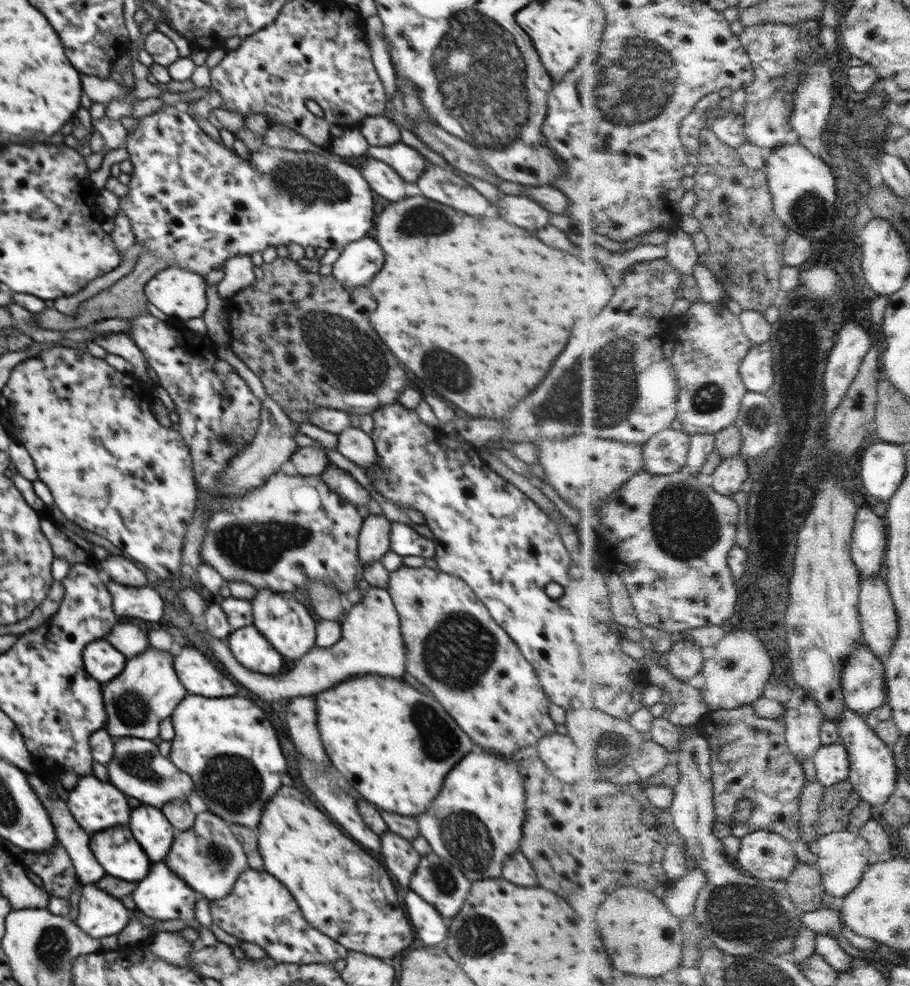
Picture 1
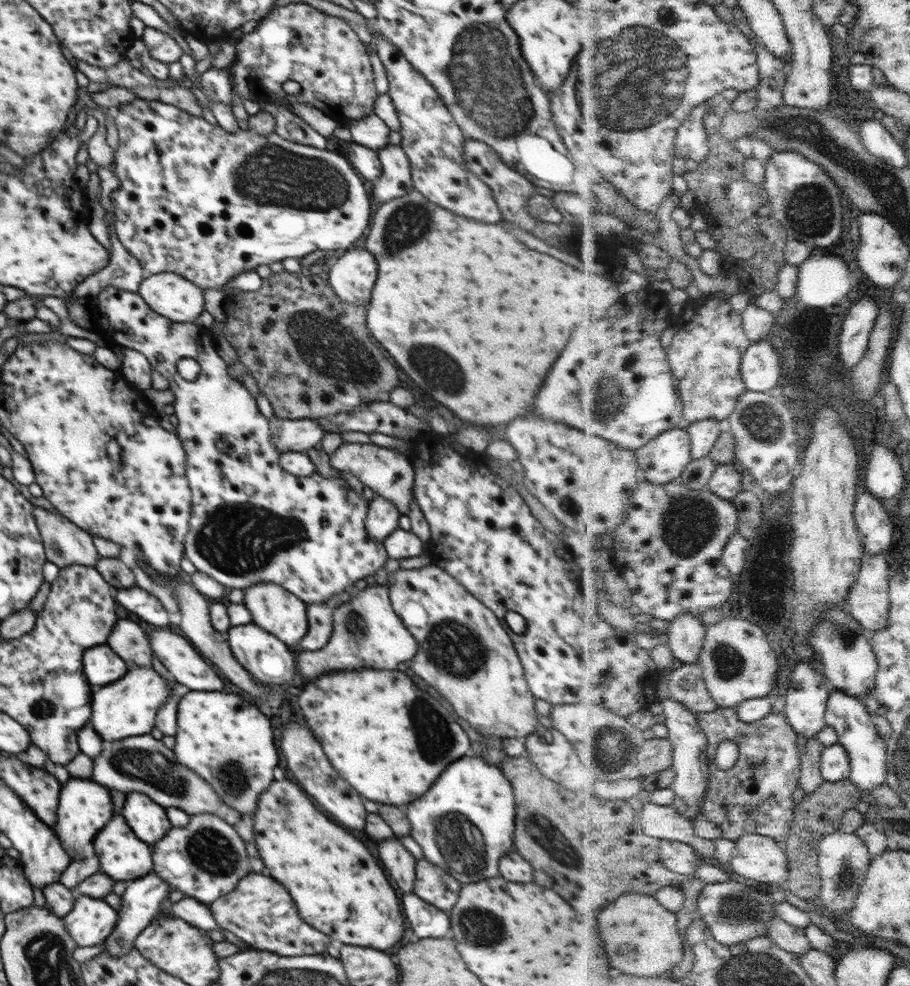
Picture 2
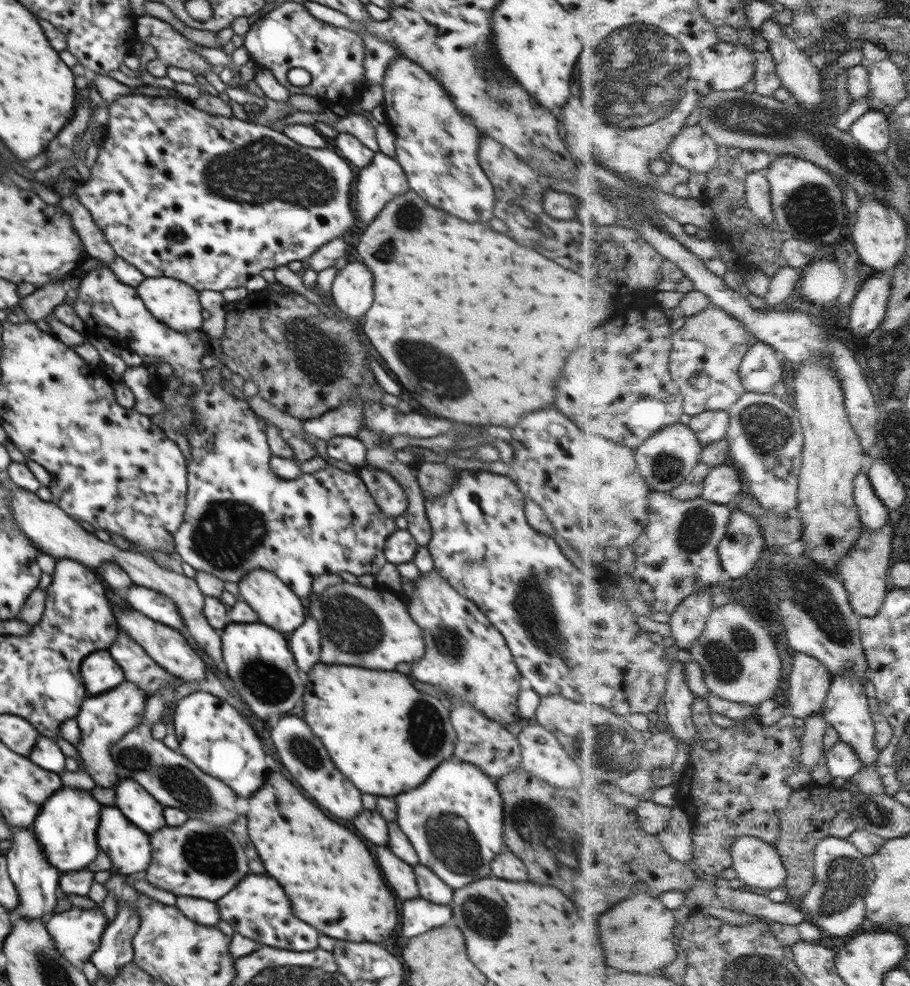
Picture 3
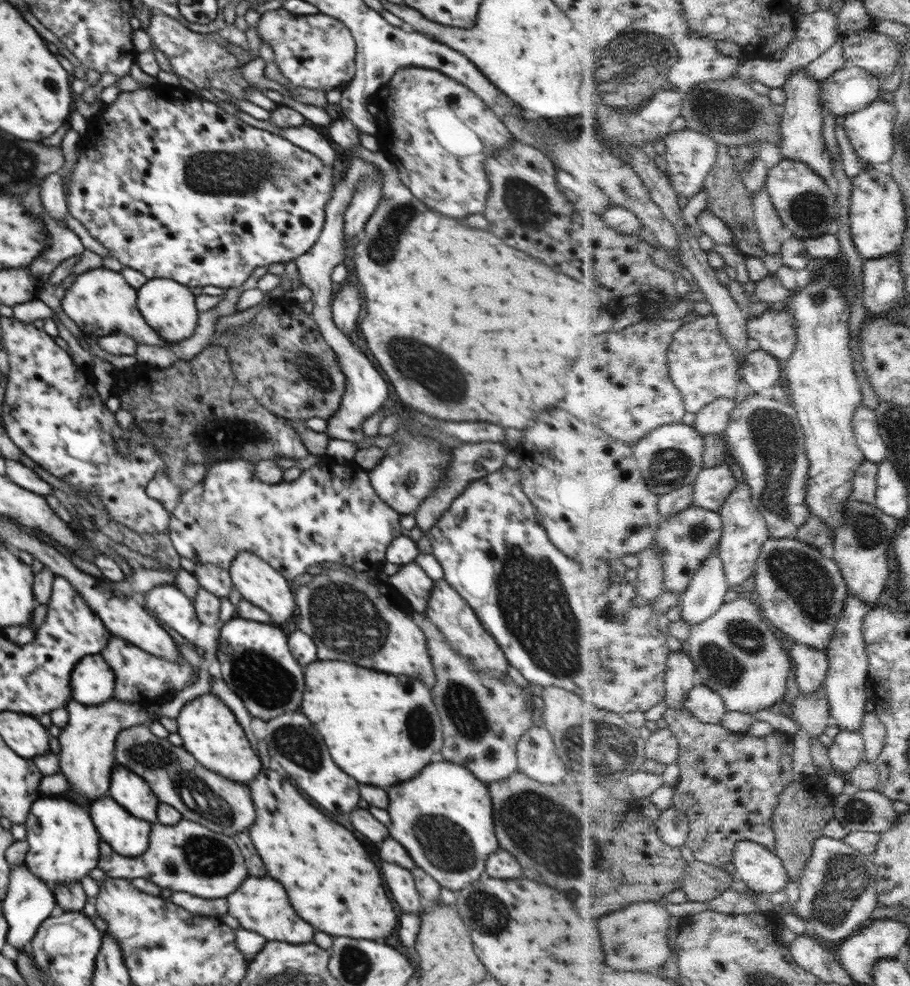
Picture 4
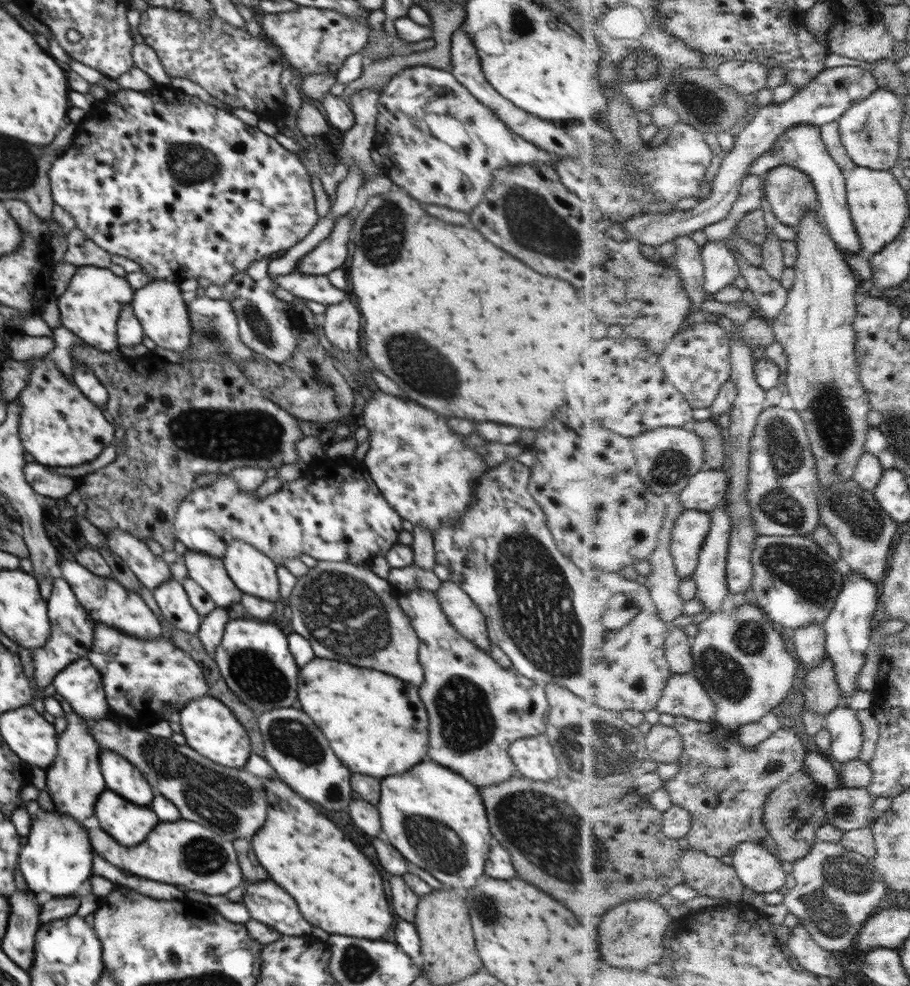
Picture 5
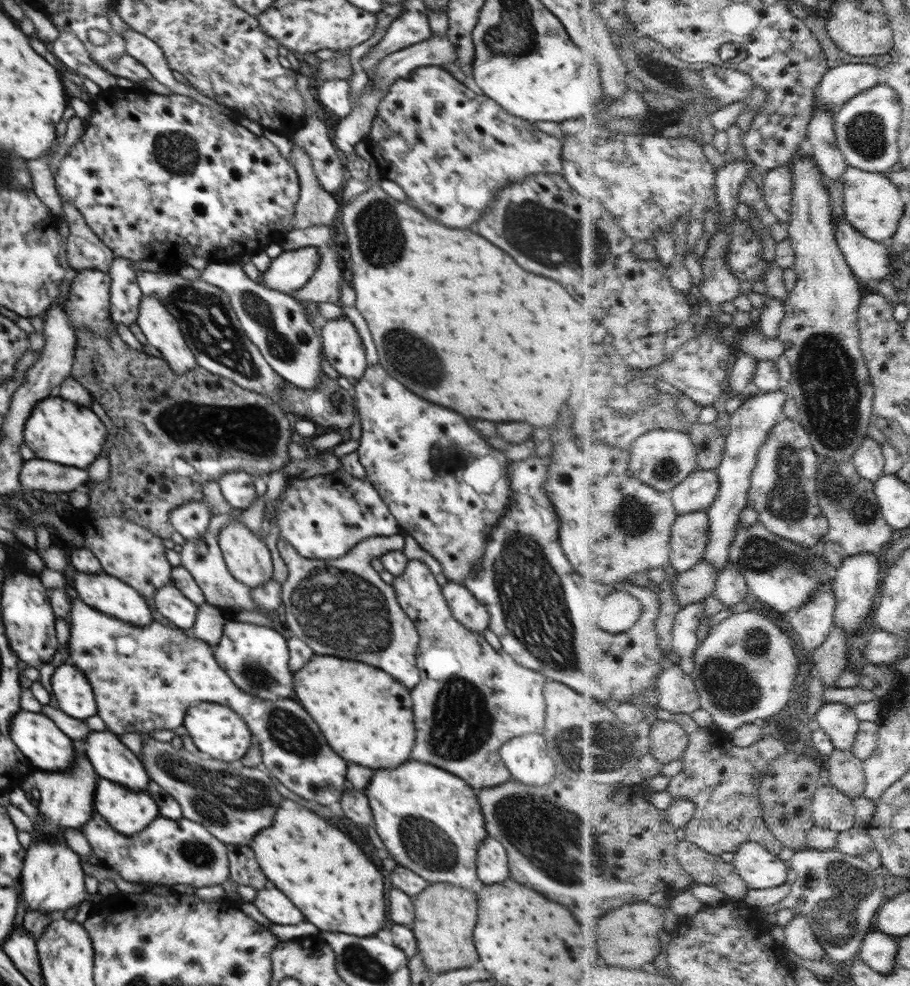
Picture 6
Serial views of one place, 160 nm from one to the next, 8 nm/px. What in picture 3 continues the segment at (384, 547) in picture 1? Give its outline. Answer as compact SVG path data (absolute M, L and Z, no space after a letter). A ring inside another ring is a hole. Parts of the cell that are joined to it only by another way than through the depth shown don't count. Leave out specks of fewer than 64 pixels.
M360 469L361 479L374 497L379 509L393 519L406 512L409 500L401 484L388 472L381 469Z

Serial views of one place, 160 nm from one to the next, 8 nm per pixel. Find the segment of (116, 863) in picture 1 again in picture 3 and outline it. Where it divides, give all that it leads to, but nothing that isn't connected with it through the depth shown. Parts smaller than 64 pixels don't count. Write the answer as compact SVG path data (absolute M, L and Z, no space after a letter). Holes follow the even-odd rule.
M103 806L100 811L100 822L97 828L99 850L110 856L111 871L130 877L149 867L152 856L152 845L149 834L136 828L116 806Z

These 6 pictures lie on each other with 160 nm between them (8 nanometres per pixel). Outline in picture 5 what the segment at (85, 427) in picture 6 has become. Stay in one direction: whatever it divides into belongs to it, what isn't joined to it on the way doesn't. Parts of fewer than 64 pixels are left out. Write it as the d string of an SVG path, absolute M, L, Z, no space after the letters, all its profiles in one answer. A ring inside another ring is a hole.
M46 355L30 357L33 360L28 381L19 392L21 411L19 412L18 432L25 452L30 452L35 462L44 466L80 466L96 460L102 450L115 440L114 432L116 426L105 417L105 413L94 405L81 391L80 388L68 379L58 366Z

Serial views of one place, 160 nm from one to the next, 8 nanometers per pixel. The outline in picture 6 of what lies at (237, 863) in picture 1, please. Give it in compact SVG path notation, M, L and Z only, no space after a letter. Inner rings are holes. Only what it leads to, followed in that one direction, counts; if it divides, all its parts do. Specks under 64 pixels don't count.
M95 809L91 815L92 818L81 826L80 831L101 864L117 870L129 882L158 886L188 884L202 888L221 885L229 880L227 844L218 840L202 824L184 817L172 820L159 816L138 834L126 836L114 830Z

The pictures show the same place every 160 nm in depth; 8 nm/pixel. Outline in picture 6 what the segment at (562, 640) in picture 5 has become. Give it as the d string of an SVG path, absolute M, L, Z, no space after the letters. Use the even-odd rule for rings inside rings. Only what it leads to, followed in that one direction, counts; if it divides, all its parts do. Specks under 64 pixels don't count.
M536 455L524 458L519 461L511 461L509 464L509 493L510 493L510 504L509 511L505 512L502 520L498 522L498 526L494 528L494 532L490 534L490 540L486 540L486 550L484 550L484 556L482 556L482 562L477 564L477 567L473 568L473 573L464 579L464 582L460 584L466 589L470 590L489 612L489 629L498 636L501 642L501 648L518 664L524 668L529 668L534 672L542 673L548 680L560 682L573 688L576 692L582 695L591 697L594 695L597 699L602 700L606 703L617 705L622 702L638 703L644 696L647 696L647 692L651 688L657 688L659 686L660 677L662 673L668 668L669 663L667 654L662 650L659 630L657 627L657 620L661 615L662 608L662 596L650 588L642 588L642 586L635 586L630 580L626 581L621 589L630 594L634 594L640 602L644 603L645 611L643 612L642 618L635 624L633 628L626 631L625 633L614 634L608 632L598 626L598 620L600 617L600 606L603 598L607 594L612 594L617 589L613 586L606 586L600 584L600 581L596 579L580 578L578 573L574 574L575 570L570 565L568 558L564 555L558 537L558 530L560 530L560 520L558 519L557 512L555 511L554 505L550 502L550 499L545 495L543 486L547 479L547 472L550 464L550 456L538 457Z

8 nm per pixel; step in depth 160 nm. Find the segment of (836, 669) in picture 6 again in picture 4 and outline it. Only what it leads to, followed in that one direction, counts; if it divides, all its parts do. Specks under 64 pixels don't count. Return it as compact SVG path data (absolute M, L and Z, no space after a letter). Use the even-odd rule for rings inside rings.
M826 686L814 694L802 692L794 705L794 717L801 722L812 739L820 739L830 725L835 723Z

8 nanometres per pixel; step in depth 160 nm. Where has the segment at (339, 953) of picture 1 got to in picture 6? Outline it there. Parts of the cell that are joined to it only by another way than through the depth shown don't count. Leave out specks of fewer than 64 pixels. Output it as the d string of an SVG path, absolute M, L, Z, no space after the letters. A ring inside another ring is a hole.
M276 888L274 890L259 890L252 902L272 923L295 925L304 922L302 912Z

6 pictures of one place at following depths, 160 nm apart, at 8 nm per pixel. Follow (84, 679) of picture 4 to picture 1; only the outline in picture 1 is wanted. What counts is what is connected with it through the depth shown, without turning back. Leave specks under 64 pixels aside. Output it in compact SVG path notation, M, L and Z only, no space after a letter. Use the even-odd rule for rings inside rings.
M105 638L88 643L83 650L86 672L101 684L116 678L124 670L126 662L127 659Z

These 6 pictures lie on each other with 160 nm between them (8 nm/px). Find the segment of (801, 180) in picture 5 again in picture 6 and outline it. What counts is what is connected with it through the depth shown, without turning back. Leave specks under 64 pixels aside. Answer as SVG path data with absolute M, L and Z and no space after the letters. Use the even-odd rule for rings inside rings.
M791 166L778 167L765 173L765 208L774 211L785 224L793 219L794 171Z

